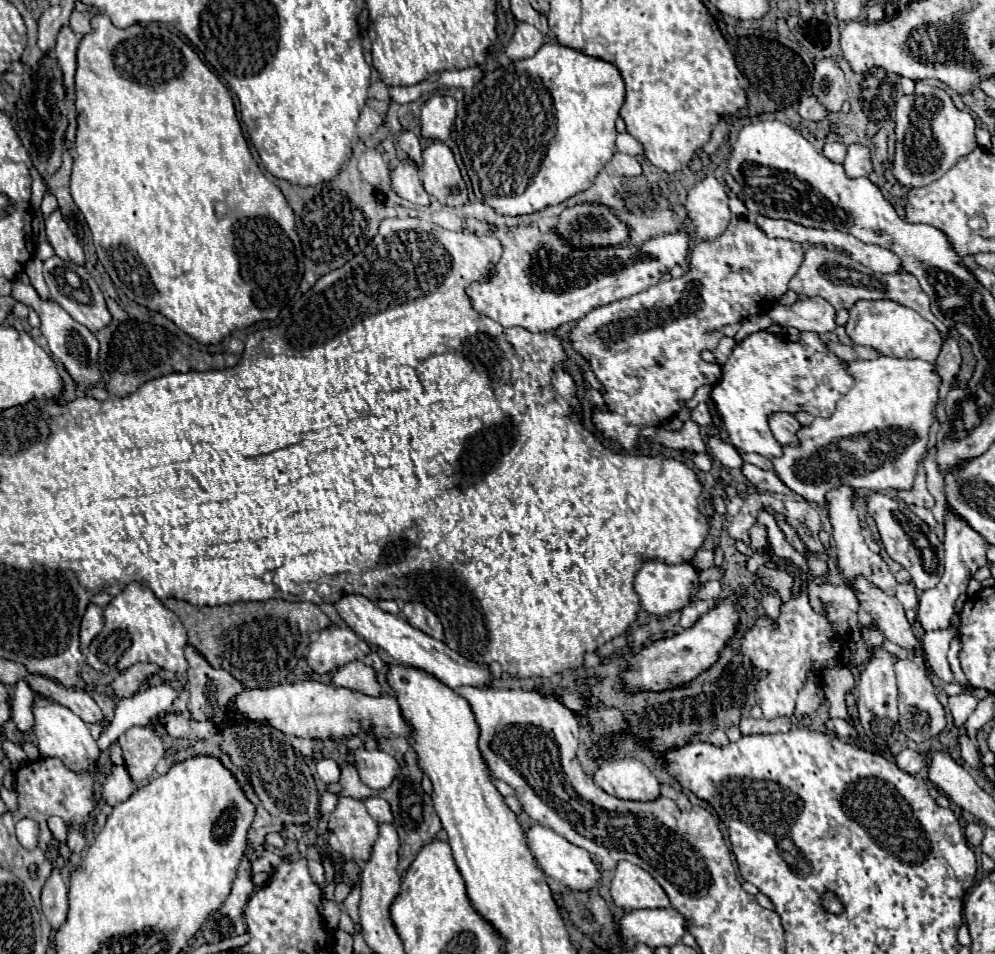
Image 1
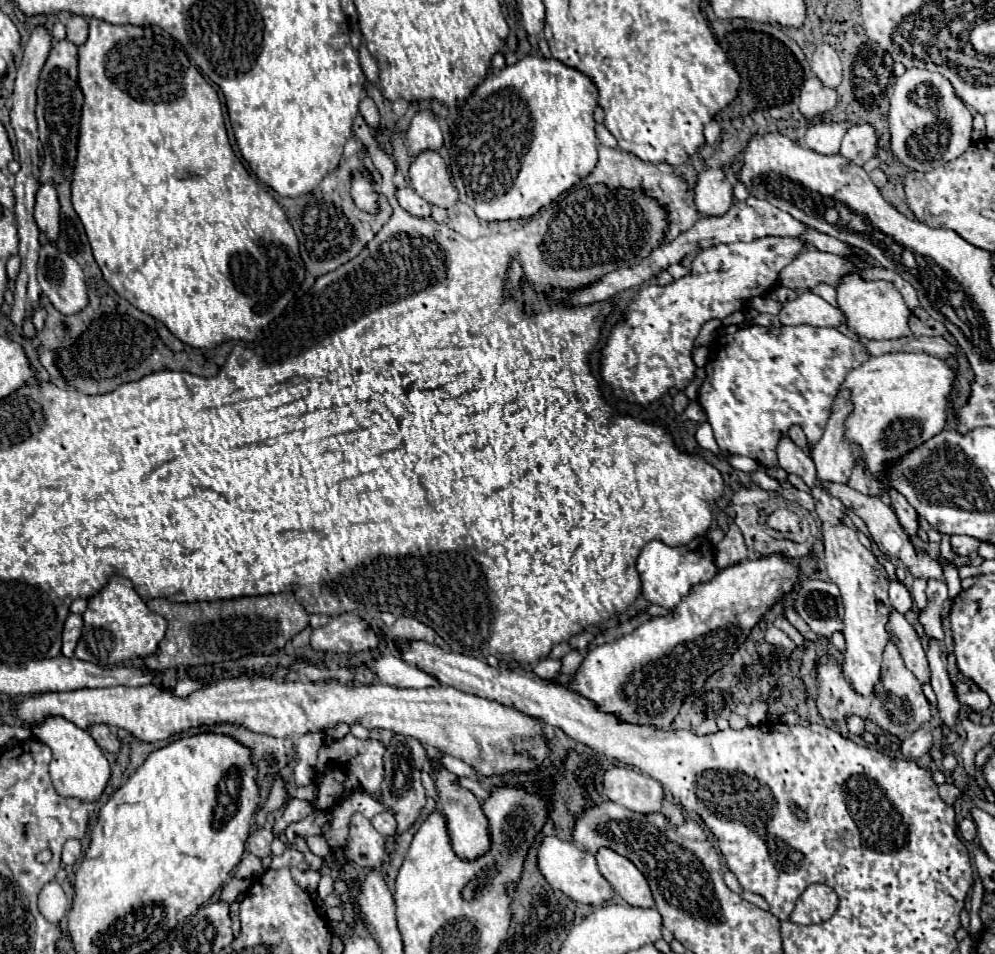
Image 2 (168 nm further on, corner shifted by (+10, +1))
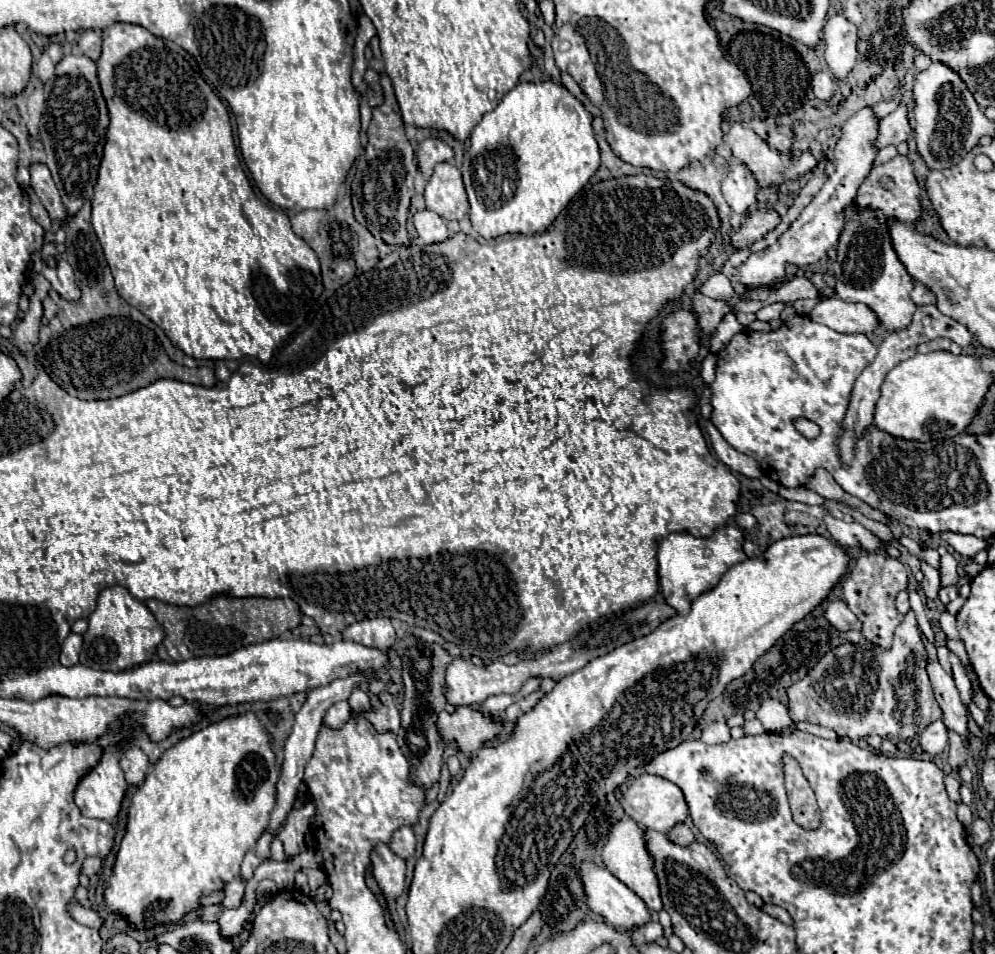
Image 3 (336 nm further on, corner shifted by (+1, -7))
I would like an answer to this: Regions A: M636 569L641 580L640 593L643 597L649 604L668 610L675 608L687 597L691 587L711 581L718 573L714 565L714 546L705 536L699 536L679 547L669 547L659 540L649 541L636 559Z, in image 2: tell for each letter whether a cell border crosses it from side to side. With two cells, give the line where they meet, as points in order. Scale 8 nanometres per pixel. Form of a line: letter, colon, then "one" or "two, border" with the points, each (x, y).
A: one

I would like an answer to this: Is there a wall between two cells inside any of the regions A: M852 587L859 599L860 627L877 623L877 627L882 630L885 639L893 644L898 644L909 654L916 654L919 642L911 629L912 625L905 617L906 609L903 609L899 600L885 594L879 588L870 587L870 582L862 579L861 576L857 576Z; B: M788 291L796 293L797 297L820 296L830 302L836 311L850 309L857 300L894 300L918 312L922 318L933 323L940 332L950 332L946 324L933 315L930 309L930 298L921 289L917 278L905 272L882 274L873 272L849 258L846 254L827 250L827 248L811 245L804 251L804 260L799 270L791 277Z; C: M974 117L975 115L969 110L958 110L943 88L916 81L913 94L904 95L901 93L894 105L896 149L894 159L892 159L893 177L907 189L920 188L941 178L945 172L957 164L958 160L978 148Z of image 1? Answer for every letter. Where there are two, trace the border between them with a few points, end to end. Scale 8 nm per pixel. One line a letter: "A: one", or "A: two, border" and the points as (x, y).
A: one
B: one
C: one

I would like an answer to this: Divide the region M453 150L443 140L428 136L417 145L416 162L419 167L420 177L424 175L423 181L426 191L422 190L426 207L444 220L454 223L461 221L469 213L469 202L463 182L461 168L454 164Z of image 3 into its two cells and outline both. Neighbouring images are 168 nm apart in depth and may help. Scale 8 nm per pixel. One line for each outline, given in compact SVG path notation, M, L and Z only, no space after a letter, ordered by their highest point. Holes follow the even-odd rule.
M428 136L417 145L416 162L419 167L420 177L427 183L432 177L432 172L438 163L454 161L453 150L443 140Z
M453 161L435 165L432 177L423 186L426 186L426 191L421 191L426 207L444 220L454 219L458 223L469 213L461 168Z

